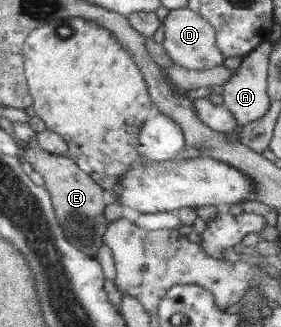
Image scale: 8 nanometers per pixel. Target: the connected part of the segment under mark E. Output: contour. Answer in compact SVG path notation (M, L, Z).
M35 143L23 146L20 159L27 161L34 171L44 179L58 223L65 239L82 253L96 257L100 251L102 237L106 231L107 220L104 216L104 188L98 186L86 173L78 168L69 157L54 155Z

